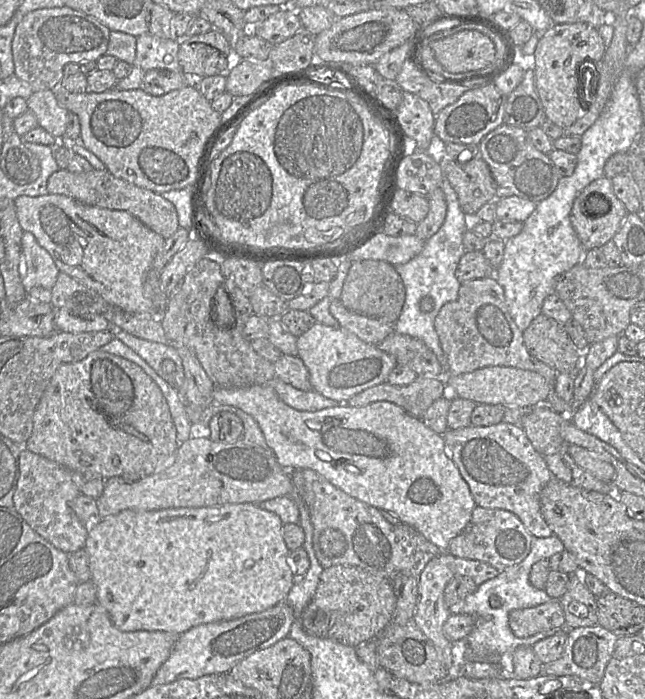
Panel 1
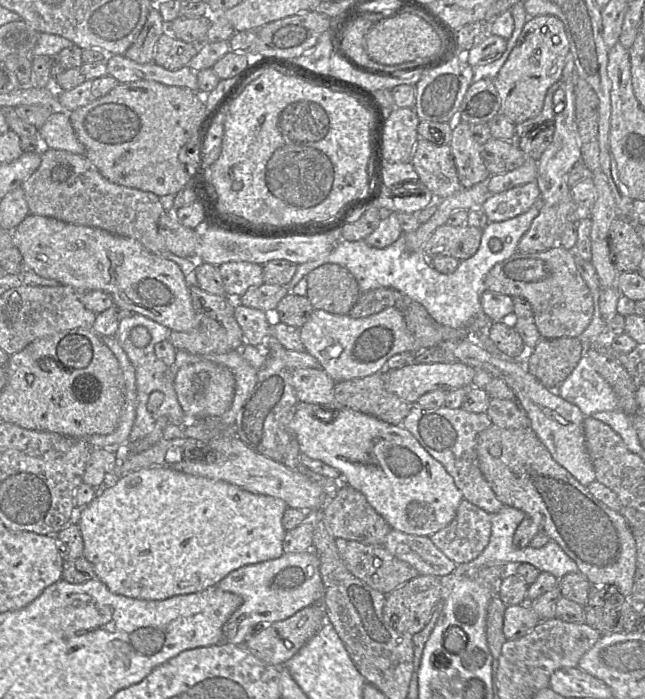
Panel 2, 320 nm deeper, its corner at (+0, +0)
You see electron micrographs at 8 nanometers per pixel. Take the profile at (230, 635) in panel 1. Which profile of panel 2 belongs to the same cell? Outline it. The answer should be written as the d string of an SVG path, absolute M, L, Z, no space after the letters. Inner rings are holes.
M314 550L298 554L283 554L278 559L243 566L218 583L219 589L242 598L242 605L223 626L223 640L244 646L247 639L267 624L286 620L298 611L321 604L324 585L320 575L320 560Z

